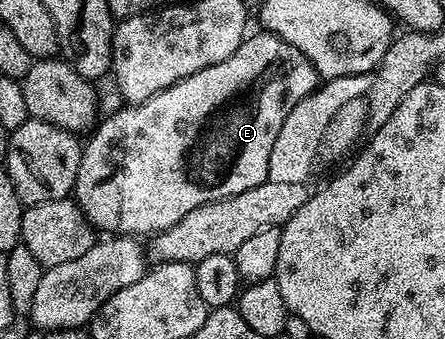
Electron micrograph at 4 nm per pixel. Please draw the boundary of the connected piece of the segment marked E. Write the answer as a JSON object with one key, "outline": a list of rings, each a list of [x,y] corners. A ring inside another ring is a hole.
{"outline":[[[251,33],[240,44],[240,48],[236,48],[236,52],[232,52],[232,56],[228,56],[228,60],[220,60],[220,64],[212,64],[212,68],[204,68],[200,72],[172,84],[166,90],[161,90],[159,94],[153,94],[148,100],[137,104],[123,105],[121,107],[123,110],[116,111],[111,118],[103,117],[97,123],[96,129],[89,135],[90,143],[87,141],[82,151],[80,172],[76,176],[73,193],[78,206],[95,231],[110,230],[106,232],[114,236],[143,236],[142,234],[153,236],[161,230],[167,230],[172,224],[176,224],[176,220],[188,216],[188,212],[192,212],[192,208],[200,208],[209,202],[231,198],[240,192],[248,192],[260,183],[267,181],[268,160],[276,136],[280,133],[281,125],[284,124],[288,114],[292,112],[292,108],[315,91],[320,82],[320,75],[312,63],[291,42],[287,42],[278,34],[261,33]]]}

